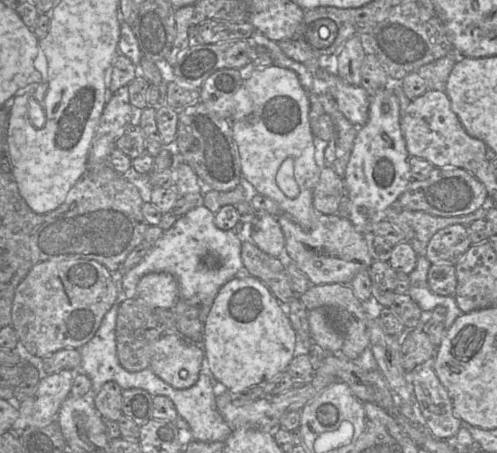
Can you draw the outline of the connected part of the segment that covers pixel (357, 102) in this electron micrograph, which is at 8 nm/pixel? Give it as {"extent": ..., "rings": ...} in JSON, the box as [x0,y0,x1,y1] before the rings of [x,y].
{"extent":[314,68,370,127],"rings":[[[323,68],[314,70],[314,90],[317,95],[329,90],[335,98],[339,110],[356,127],[366,124],[369,114],[370,96],[361,86],[344,82],[338,75],[331,74]]]}

